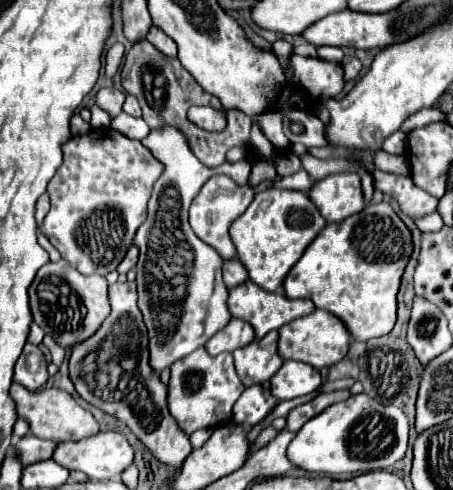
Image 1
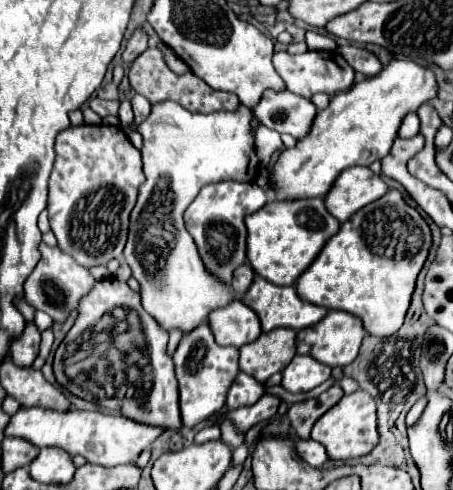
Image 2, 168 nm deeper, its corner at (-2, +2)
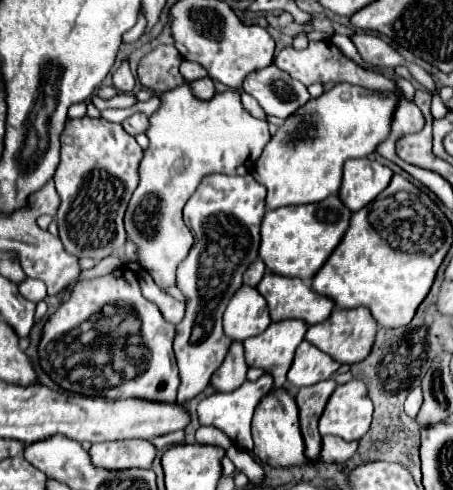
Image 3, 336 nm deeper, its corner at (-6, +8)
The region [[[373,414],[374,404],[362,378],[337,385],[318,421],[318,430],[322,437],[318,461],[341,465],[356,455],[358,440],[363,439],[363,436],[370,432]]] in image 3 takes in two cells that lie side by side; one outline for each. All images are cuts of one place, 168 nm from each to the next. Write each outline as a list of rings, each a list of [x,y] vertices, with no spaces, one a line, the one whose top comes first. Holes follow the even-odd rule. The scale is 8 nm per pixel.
[[[362,378],[337,385],[318,421],[320,436],[338,436],[354,443],[370,432],[374,404]]]
[[[322,436],[318,461],[342,464],[356,455],[358,441],[346,442],[338,436]]]

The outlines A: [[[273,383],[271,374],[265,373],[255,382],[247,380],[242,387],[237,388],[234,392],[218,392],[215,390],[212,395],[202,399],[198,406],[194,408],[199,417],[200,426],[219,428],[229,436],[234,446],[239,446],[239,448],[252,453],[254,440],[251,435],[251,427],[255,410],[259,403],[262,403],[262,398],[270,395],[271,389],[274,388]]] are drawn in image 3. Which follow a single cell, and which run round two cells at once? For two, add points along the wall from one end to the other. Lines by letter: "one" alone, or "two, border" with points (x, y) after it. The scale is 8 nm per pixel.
A: one

